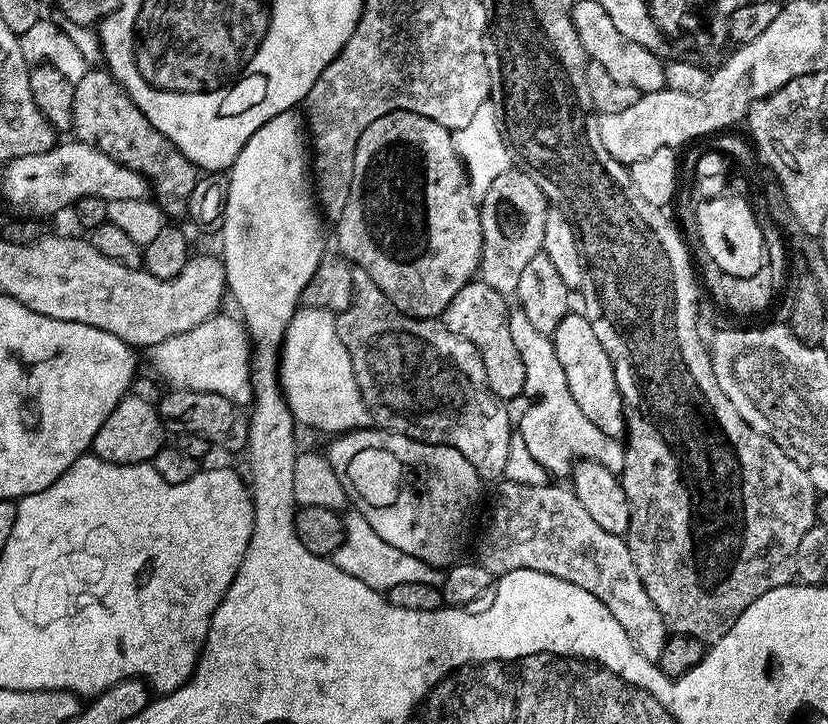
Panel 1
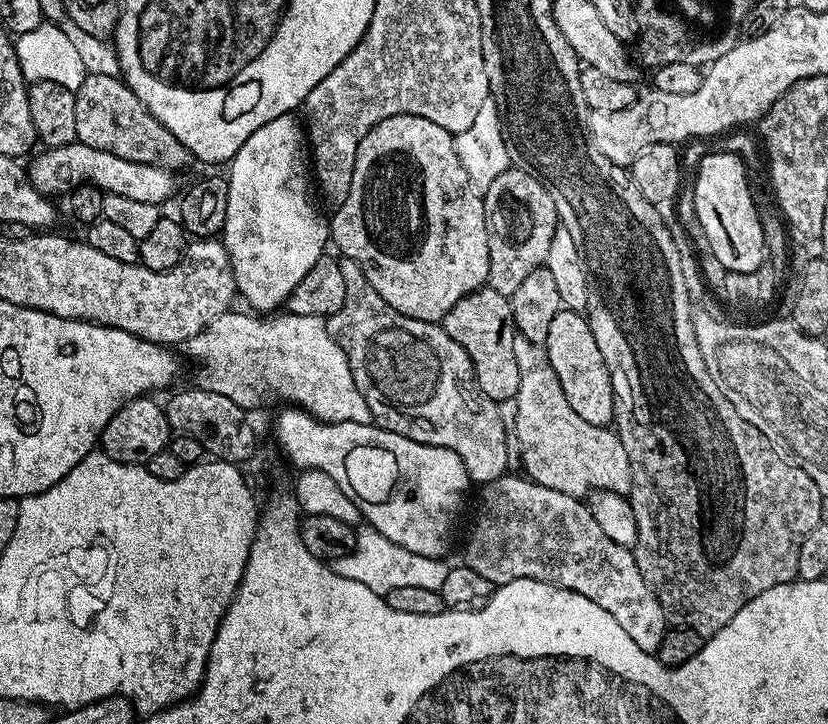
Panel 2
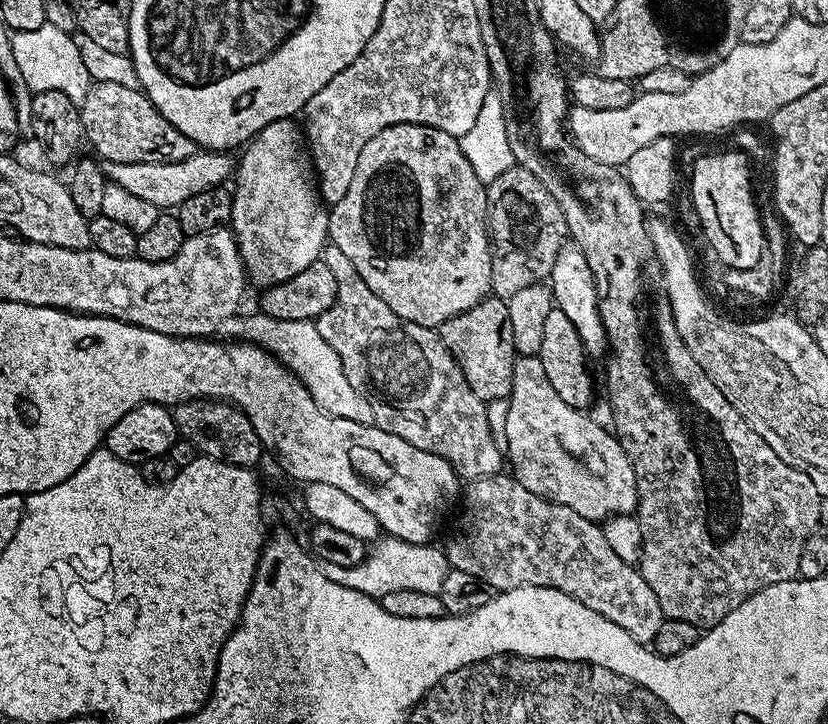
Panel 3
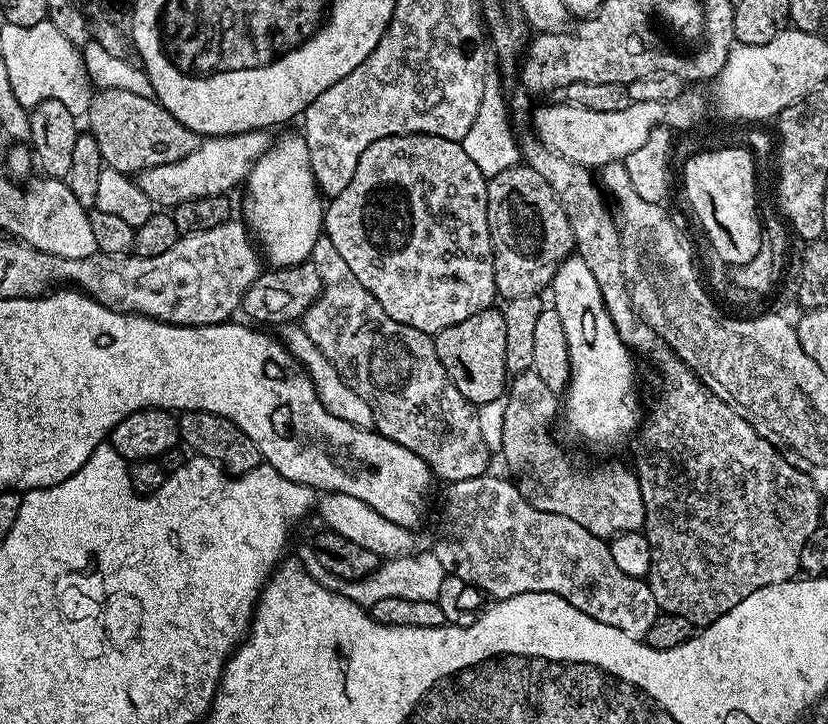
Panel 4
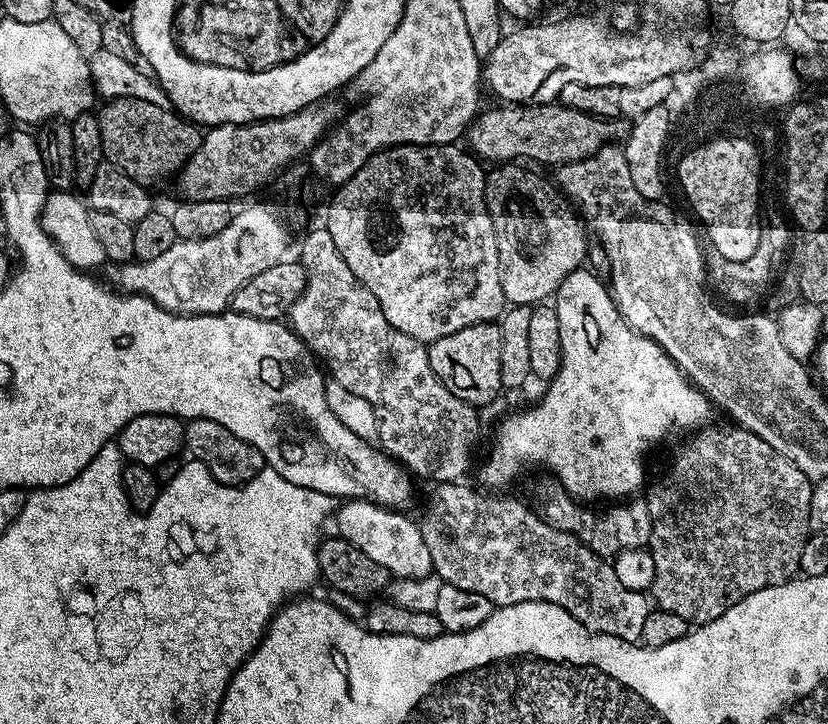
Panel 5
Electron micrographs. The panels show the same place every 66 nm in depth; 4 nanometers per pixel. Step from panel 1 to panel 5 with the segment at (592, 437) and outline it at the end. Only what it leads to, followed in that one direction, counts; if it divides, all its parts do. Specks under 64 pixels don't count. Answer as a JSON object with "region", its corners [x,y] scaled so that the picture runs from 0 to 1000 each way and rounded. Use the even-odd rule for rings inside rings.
{"region":[[[657,655],[657,659],[643,674],[643,691],[646,706],[657,714],[661,724],[680,735],[693,738],[723,768],[740,771],[749,761],[784,756],[787,743],[787,718],[781,689],[758,688],[752,693],[740,695],[744,698],[732,703],[731,707],[719,707],[715,703],[719,700],[707,699],[687,685],[675,663]]]}

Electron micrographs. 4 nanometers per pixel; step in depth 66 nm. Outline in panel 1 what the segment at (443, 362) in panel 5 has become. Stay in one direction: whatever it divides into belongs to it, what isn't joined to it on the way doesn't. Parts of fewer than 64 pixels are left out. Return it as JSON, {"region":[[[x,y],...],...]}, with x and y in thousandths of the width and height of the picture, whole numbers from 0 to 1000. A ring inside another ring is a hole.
{"region":[[[571,384],[565,388],[548,412],[543,412],[543,423],[539,423],[534,445],[548,461],[563,467],[563,472],[572,472],[582,500],[587,506],[587,522],[592,539],[606,555],[628,552],[635,533],[635,506],[630,506],[630,494],[626,490],[626,478],[621,478],[621,465],[616,461],[615,416],[597,395],[587,395],[585,388]]]}

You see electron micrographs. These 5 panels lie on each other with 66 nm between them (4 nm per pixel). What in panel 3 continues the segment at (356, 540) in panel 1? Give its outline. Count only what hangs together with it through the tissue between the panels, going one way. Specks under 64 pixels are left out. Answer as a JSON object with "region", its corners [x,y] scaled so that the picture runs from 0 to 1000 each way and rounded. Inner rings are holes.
{"region":[[[465,739],[448,753],[437,776],[414,786],[413,804],[420,812],[455,826],[476,815],[510,815],[510,820],[530,820],[543,780],[537,758],[522,756],[521,750],[496,751]]]}

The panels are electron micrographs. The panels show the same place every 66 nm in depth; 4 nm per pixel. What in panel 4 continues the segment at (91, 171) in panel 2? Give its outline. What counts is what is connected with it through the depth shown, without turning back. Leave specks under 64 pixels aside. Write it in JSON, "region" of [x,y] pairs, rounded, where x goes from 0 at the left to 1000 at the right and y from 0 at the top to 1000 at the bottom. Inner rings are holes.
{"region":[[[315,180],[243,192],[234,213],[225,213],[225,218],[215,224],[200,224],[196,229],[184,229],[168,239],[167,253],[171,268],[176,268],[176,273],[181,273],[181,279],[190,289],[207,290],[234,273],[254,273],[279,267],[279,260],[289,261],[298,250],[302,235],[312,224],[312,218],[321,213],[326,203],[324,188],[322,181]]]}

